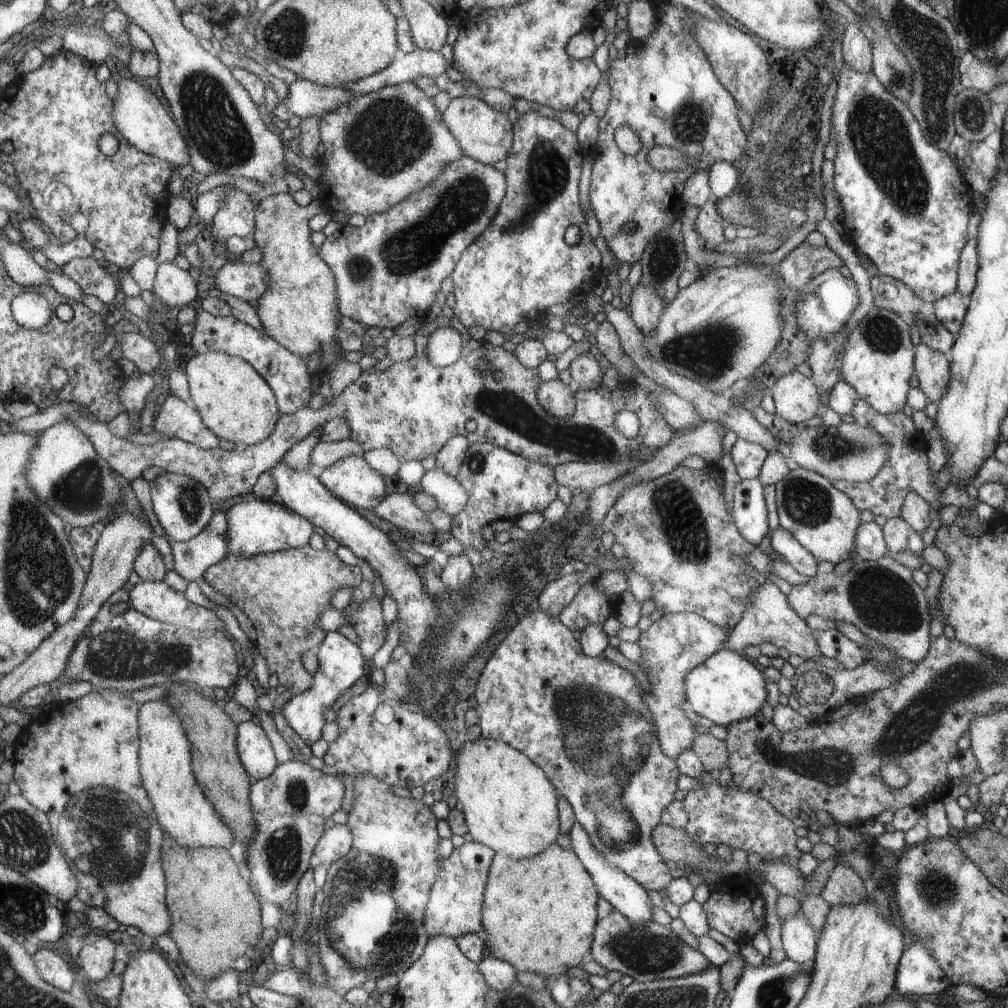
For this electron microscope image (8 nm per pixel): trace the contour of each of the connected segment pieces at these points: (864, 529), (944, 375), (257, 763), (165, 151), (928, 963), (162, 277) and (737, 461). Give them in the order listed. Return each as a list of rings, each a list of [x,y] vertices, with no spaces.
[[[876,522],[860,524],[854,538],[856,556],[865,561],[875,561],[886,555],[889,550],[884,540],[884,530]]]
[[[920,343],[919,347],[916,347],[915,373],[919,380],[918,388],[924,392],[934,408],[948,392],[950,362],[944,353]]]
[[[257,719],[238,725],[238,751],[252,782],[267,779],[278,767],[270,740],[258,726]]]
[[[121,77],[117,84],[118,98],[116,98],[116,112],[113,118],[122,136],[143,153],[160,157],[160,160],[175,164],[178,168],[189,164],[190,146],[179,125],[170,118],[164,102],[160,102],[156,94],[152,94],[142,84],[138,84],[136,79]]]
[[[918,940],[911,941],[908,952],[904,952],[903,959],[899,960],[895,991],[902,997],[917,999],[920,996],[938,995],[948,986],[930,950]]]
[[[176,262],[158,265],[152,294],[165,309],[186,307],[196,300],[197,280],[190,271],[180,269]]]
[[[740,438],[736,440],[730,452],[736,472],[742,480],[756,479],[768,456],[762,446]]]

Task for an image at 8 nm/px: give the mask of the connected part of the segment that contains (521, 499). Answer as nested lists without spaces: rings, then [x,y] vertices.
[[[490,443],[470,445],[456,479],[466,490],[468,502],[460,514],[452,517],[450,534],[460,544],[477,549],[482,554],[483,561],[496,555],[482,538],[484,525],[490,525],[496,520],[509,520],[514,523],[522,514],[546,510],[557,499],[559,487],[554,468],[550,465],[538,464]]]

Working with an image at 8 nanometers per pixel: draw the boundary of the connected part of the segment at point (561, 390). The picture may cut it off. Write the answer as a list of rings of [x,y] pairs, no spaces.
[[[552,379],[549,382],[543,382],[539,386],[539,400],[542,402],[543,407],[552,416],[557,419],[570,418],[574,414],[576,406],[576,393],[572,392],[570,385],[564,384],[564,382],[558,379]]]

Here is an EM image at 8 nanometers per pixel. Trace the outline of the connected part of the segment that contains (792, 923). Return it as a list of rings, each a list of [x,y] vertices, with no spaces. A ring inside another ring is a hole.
[[[802,909],[793,917],[781,922],[781,939],[786,959],[796,961],[796,964],[813,961],[816,956],[818,934],[813,926],[808,924]]]

